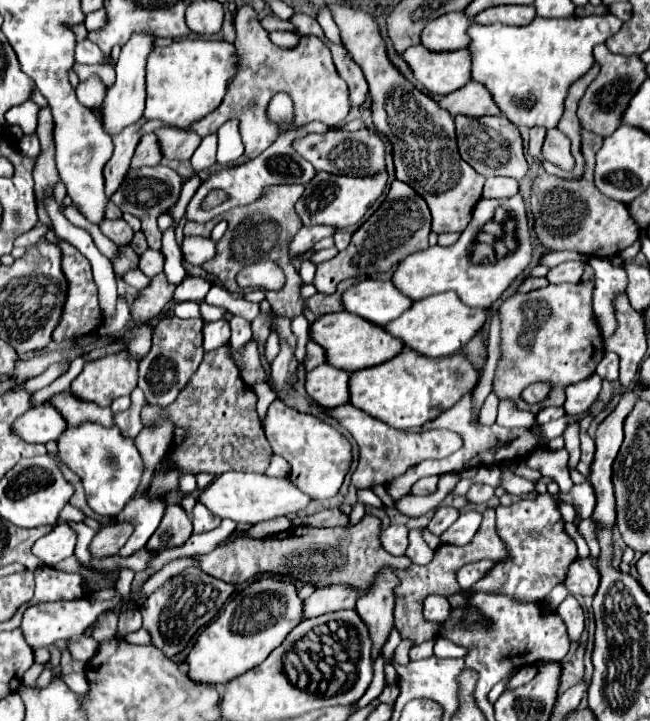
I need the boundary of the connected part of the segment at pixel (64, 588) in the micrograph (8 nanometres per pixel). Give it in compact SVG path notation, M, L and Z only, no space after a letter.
M51 566L35 570L35 596L29 606L75 598L83 598L83 578L79 574L65 574Z

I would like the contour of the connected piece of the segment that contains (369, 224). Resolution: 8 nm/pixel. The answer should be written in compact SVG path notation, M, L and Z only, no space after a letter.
M395 180L389 188L385 202L353 234L351 244L345 250L341 250L335 258L321 262L317 266L317 272L311 284L317 288L317 292L333 294L341 280L387 272L395 264L403 262L415 250L425 250L429 246L427 242L429 232L431 232L431 214L429 214L425 200L415 190L411 190L407 184Z

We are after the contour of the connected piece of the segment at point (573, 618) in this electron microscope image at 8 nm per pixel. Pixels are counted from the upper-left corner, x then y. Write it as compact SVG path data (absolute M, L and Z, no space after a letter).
M567 596L559 608L557 608L559 616L563 616L563 622L567 626L567 632L569 632L569 638L579 642L581 638L581 632L583 632L583 626L585 626L585 618L583 618L583 610L579 606L579 602L573 598L573 596Z

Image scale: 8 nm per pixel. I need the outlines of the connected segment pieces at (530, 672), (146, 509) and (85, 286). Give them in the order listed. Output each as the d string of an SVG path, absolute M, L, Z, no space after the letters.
M523 666L523 668L519 668L517 670L517 674L509 680L509 684L507 684L507 688L517 688L517 686L523 686L523 684L527 684L533 676L535 676L535 672L537 672L537 668L535 666Z
M143 492L143 496L131 500L123 508L123 512L117 516L117 520L119 522L135 520L135 532L131 534L131 540L127 540L127 544L119 552L119 556L131 556L131 554L135 554L137 550L141 550L147 544L147 540L159 528L165 506L167 504L155 504L155 500L147 500L147 492Z
M59 240L57 244L61 248L61 270L67 278L67 298L63 304L61 320L59 320L57 328L53 330L53 340L63 342L63 340L73 340L77 336L83 336L83 334L97 330L101 324L101 310L99 310L99 302L97 302L97 286L95 286L93 276L91 276L89 260L69 242Z

